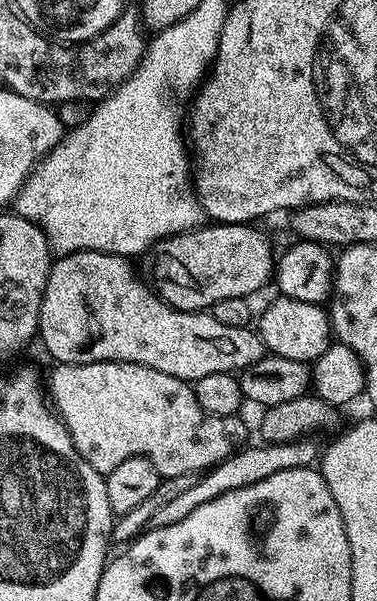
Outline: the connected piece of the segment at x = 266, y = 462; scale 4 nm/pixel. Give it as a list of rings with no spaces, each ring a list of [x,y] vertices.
[[[308,440],[296,441],[284,444],[257,444],[252,448],[243,447],[238,451],[225,457],[224,460],[213,465],[199,481],[193,481],[184,492],[171,498],[169,502],[164,502],[160,507],[152,511],[150,519],[151,527],[161,528],[170,526],[174,522],[180,522],[182,518],[196,509],[203,502],[212,501],[220,497],[223,493],[232,489],[240,489],[242,486],[252,485],[256,481],[265,480],[270,474],[277,473],[278,470],[296,469],[309,467],[316,458],[316,449]]]

